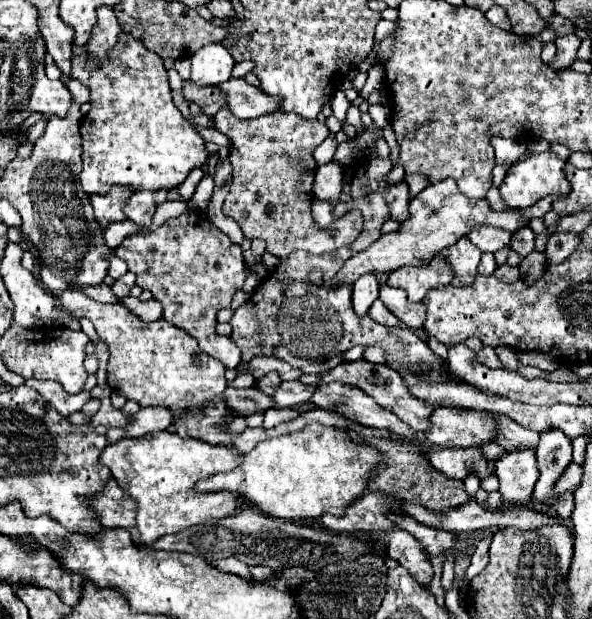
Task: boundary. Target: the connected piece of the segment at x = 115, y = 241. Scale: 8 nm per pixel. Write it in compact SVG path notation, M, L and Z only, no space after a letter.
M122 221L122 223L110 223L106 229L104 229L104 239L108 241L106 245L110 247L110 249L116 249L118 245L120 245L120 241L124 241L130 233L136 233L136 229L142 229L144 231L144 227L138 227L138 225L134 225L132 221Z

